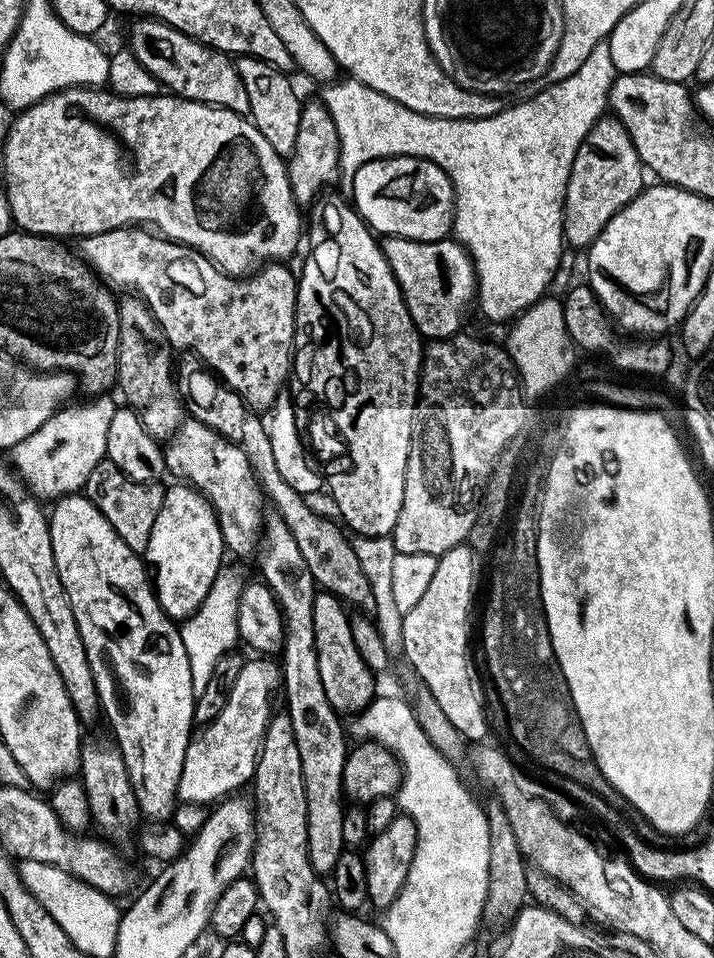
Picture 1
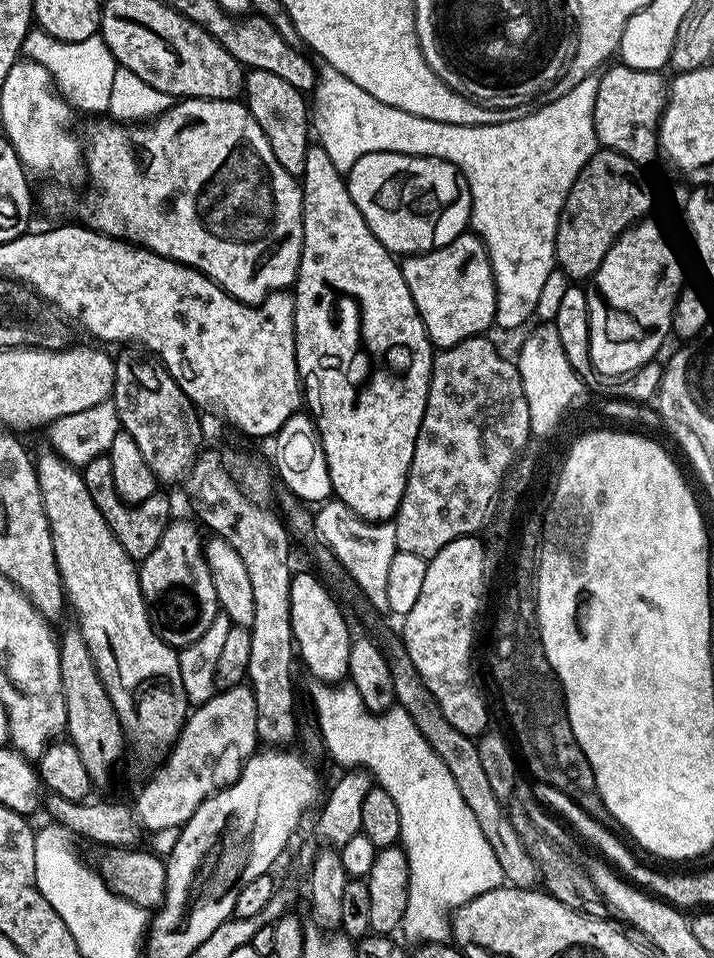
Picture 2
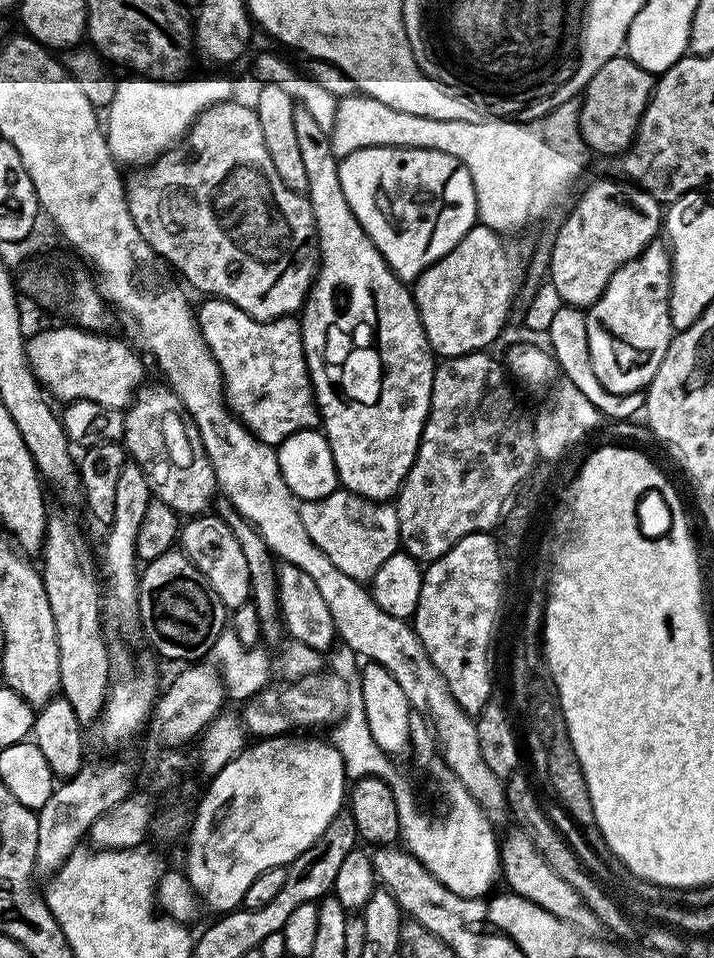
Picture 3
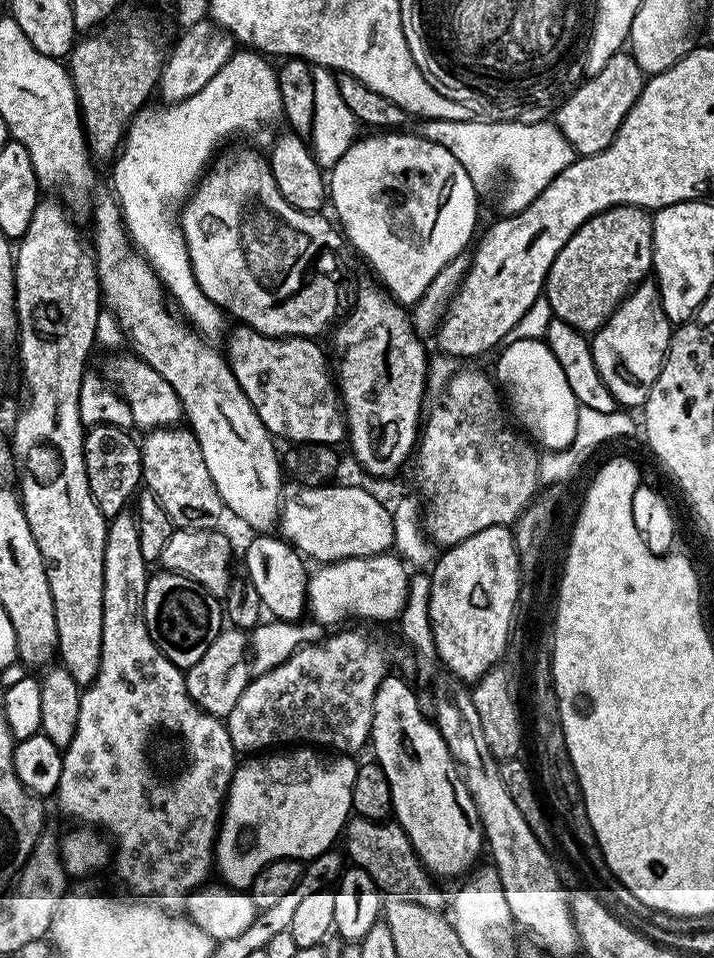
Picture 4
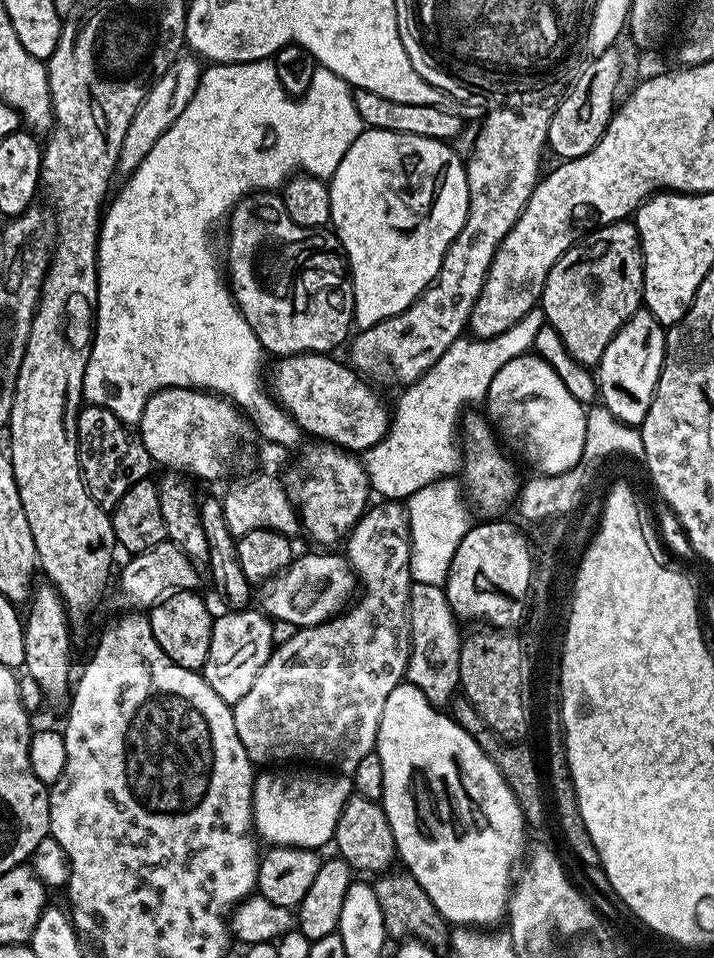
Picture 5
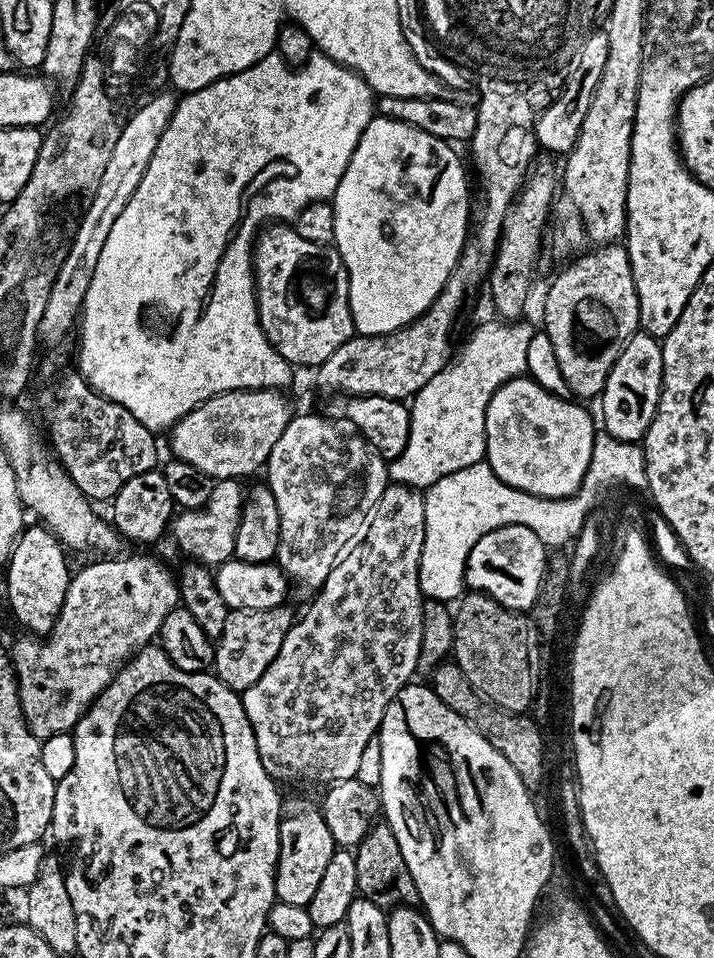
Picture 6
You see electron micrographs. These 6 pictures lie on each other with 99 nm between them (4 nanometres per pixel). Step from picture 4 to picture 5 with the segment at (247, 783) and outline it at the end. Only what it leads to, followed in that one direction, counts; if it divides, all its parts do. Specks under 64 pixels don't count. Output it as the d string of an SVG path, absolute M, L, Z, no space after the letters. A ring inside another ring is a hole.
M266 770L266 772L262 775L260 773L255 777L253 781L253 789L252 789L252 815L253 815L253 827L256 834L259 836L261 841L266 840L267 845L273 847L280 847L282 845L290 845L293 848L311 848L313 850L323 849L323 845L328 843L328 845L333 841L335 837L336 828L338 818L341 816L341 812L344 809L346 801L349 799L351 795L353 795L354 789L352 787L352 782L349 777L346 777L342 774L324 774L328 776L320 776L318 778L310 778L306 774L290 774L288 772L284 772L288 770Z

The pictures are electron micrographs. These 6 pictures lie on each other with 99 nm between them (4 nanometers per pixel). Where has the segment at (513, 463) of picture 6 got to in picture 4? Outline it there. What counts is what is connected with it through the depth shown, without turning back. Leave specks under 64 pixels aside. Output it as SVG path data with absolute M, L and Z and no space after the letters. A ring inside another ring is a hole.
M543 339L505 343L498 355L494 379L502 389L519 427L541 449L570 448L575 440L581 405L574 390L570 390L570 382L566 382L566 374L562 374L562 366L558 366L558 358L554 358L547 343Z

